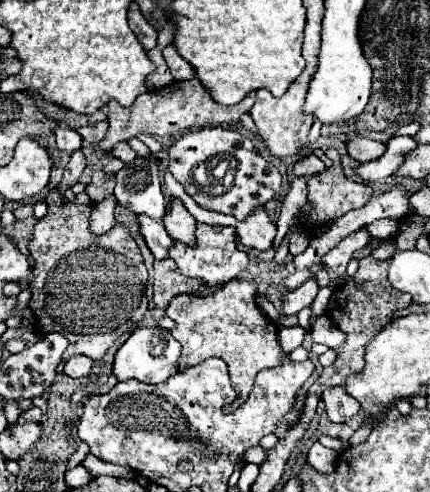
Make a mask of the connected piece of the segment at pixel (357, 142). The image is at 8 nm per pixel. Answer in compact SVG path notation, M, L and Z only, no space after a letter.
M363 136L349 138L345 142L345 146L347 146L347 152L351 154L351 158L355 158L357 162L377 160L377 156L381 156L385 152L385 144L369 140L369 138L363 138Z

